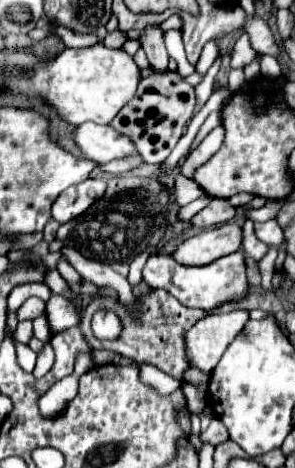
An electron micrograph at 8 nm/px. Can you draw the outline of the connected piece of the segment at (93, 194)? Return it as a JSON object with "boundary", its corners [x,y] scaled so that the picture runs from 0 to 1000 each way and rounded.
{"boundary":[[[295,382],[241,404],[220,404],[180,434],[180,468],[227,476],[295,451],[322,429],[336,429],[363,408],[349,382]]]}

